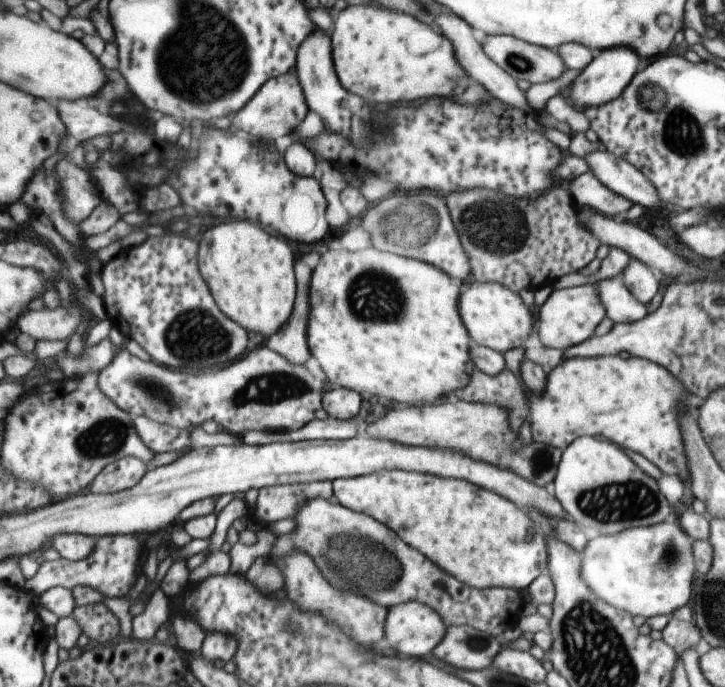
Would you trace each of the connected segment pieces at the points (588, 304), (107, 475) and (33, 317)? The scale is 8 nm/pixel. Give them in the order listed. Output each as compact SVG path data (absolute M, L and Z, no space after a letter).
M581 284L560 290L552 289L547 299L536 308L538 342L547 348L565 350L579 345L594 334L597 324L607 316L595 284Z
M121 458L119 462L107 465L101 474L93 480L88 492L95 494L118 493L132 488L141 481L146 473L146 462L138 458Z
M69 304L65 308L27 312L17 320L17 324L20 331L27 333L35 341L68 341L81 324L81 318L79 306Z

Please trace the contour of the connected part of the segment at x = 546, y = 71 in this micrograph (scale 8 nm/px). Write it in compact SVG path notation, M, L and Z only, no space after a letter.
M487 36L483 52L501 70L517 80L526 80L529 85L555 80L566 70L555 50L531 46L513 36Z

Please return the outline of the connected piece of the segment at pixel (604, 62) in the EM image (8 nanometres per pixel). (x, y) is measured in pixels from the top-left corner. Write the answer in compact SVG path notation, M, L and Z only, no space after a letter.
M617 46L609 50L601 50L595 58L571 81L569 86L569 96L567 96L567 105L577 112L582 112L585 108L591 106L601 106L607 102L613 102L627 82L633 78L639 66L639 56L629 48L629 46Z

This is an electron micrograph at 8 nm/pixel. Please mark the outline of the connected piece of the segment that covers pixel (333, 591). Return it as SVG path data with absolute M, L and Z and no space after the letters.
M289 552L283 558L275 558L270 554L267 558L280 570L283 578L281 589L285 592L287 600L297 602L297 606L305 606L307 610L319 610L317 614L321 614L323 618L329 616L327 622L341 622L341 626L349 626L349 630L353 630L353 634L357 634L361 642L383 642L385 618L389 614L387 606L373 604L361 594L341 594L335 584L325 580L313 558L305 552Z

